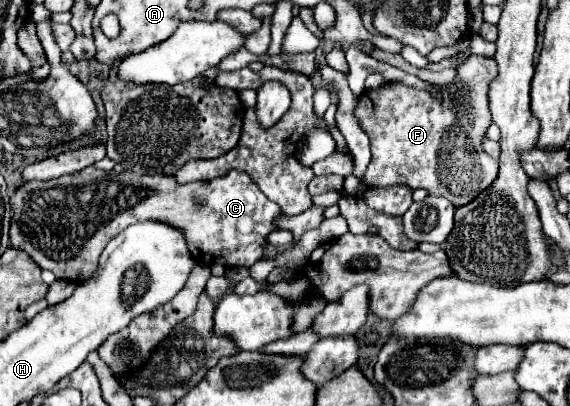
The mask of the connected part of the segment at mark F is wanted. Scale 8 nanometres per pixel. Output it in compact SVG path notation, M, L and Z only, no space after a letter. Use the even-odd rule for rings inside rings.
M470 56L468 62L458 68L458 72L460 72L460 88L444 88L446 98L442 102L434 100L424 90L416 90L396 82L388 82L378 90L366 90L360 96L356 116L360 120L360 126L368 134L372 148L372 160L364 172L366 186L406 184L410 188L426 188L430 196L444 196L454 206L464 206L496 180L498 160L490 158L482 150L482 136L492 122L488 108L488 92L490 82L496 78L498 64L494 58Z

